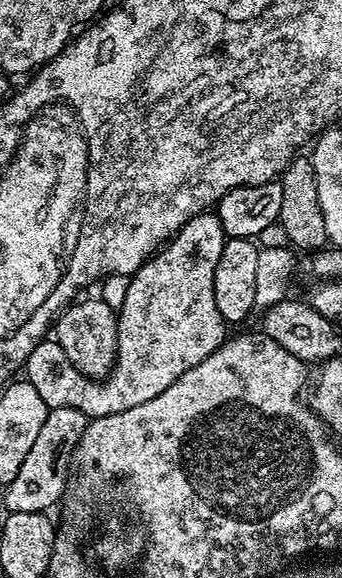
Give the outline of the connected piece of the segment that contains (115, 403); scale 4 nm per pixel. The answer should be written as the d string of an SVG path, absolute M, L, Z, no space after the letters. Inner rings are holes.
M218 213L198 214L187 221L162 249L152 254L140 270L130 275L123 304L117 310L115 364L102 380L78 371L56 341L39 342L27 357L25 378L33 384L33 388L37 388L48 408L77 408L77 412L84 414L88 420L113 416L113 412L125 412L129 408L137 408L137 404L145 404L145 400L153 400L185 371L211 355L225 340L225 323L221 312L217 312L217 300L213 300L213 272L217 268L217 260L221 260L224 241Z

